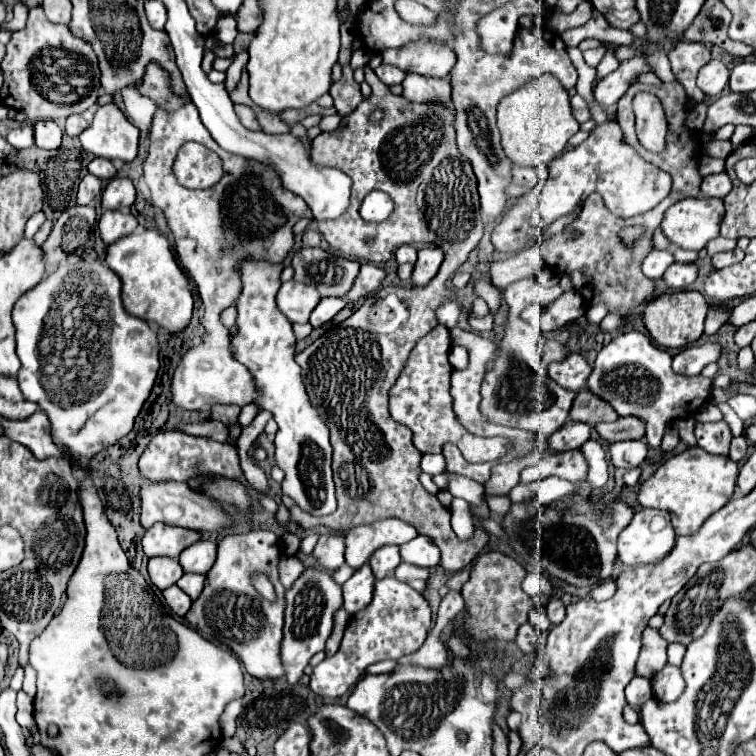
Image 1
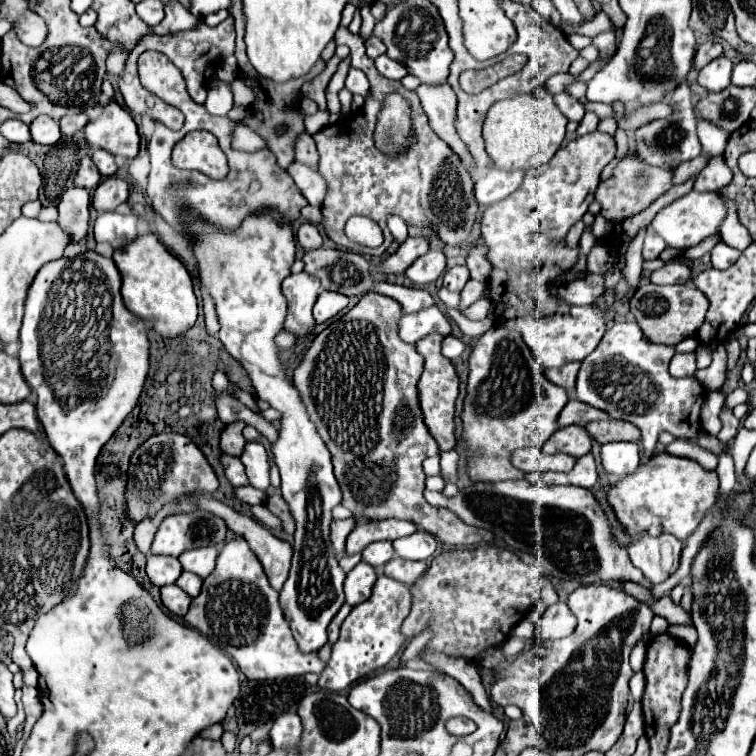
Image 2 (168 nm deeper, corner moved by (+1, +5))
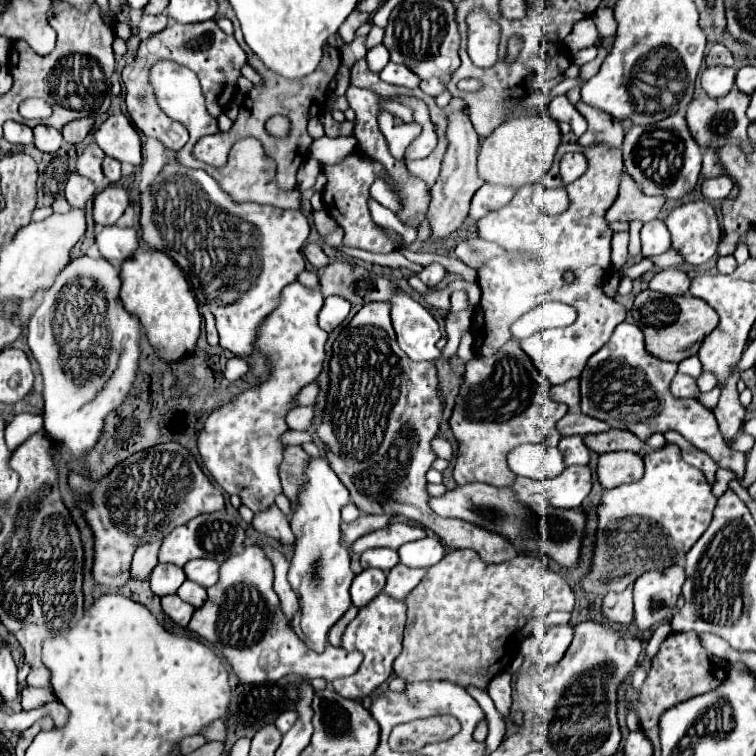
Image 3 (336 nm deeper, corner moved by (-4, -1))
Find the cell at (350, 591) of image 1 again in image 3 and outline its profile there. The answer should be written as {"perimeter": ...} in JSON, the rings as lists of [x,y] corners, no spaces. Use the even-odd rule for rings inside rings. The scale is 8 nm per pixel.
{"perimeter":[[[365,569],[351,583],[351,599],[355,607],[365,607],[385,587],[385,573],[381,569]]]}

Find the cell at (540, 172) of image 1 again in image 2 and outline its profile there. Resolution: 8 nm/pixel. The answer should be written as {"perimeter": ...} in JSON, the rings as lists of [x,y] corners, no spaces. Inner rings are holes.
{"perimeter":[[[488,169],[484,177],[474,183],[474,199],[480,207],[488,207],[506,199],[510,193],[520,187],[524,179],[524,171],[502,171],[502,169]]]}

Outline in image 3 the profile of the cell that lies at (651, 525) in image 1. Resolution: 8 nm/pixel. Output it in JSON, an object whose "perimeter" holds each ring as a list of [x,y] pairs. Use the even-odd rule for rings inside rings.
{"perimeter":[[[681,565],[667,567],[665,571],[645,571],[633,589],[635,599],[635,625],[647,631],[665,621],[673,613],[675,599],[681,593],[685,569]]]}

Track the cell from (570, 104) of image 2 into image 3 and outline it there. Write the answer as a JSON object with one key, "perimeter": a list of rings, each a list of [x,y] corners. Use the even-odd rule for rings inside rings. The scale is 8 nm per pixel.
{"perimeter":[[[565,95],[553,97],[553,101],[549,103],[549,115],[551,115],[555,121],[559,121],[559,123],[563,123],[563,121],[569,123],[571,129],[573,129],[573,133],[575,133],[577,137],[581,137],[581,135],[585,133],[585,129],[587,129],[585,117],[575,109],[575,105],[571,105],[571,103],[567,101]]]}

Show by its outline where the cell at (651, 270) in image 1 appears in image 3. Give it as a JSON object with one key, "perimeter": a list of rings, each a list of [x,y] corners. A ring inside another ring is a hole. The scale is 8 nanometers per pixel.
{"perimeter":[[[649,221],[641,229],[641,245],[643,245],[643,257],[661,255],[671,249],[671,237],[661,221]]]}

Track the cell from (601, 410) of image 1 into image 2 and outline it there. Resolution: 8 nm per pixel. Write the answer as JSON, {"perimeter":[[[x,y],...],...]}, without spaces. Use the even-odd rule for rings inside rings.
{"perimeter":[[[572,399],[572,401],[568,401],[568,405],[560,411],[558,425],[560,425],[560,427],[586,425],[586,423],[590,423],[590,421],[602,421],[602,419],[608,419],[608,415],[606,415],[606,413],[600,413],[600,409],[592,409],[590,405]]]}

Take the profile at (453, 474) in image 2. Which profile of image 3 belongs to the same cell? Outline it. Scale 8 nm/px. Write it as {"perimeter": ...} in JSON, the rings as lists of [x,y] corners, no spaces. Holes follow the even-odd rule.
{"perimeter":[[[435,437],[433,447],[435,447],[435,453],[437,453],[441,459],[451,461],[451,457],[453,457],[453,447],[451,447],[449,441],[445,441],[443,437]]]}

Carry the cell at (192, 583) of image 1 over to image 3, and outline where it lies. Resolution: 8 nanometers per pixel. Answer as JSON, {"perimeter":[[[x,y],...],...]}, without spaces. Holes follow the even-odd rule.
{"perimeter":[[[185,581],[185,583],[179,587],[177,595],[179,595],[183,601],[191,603],[193,607],[201,607],[201,605],[205,603],[205,599],[207,599],[205,587],[201,587],[201,585],[193,583],[193,581]]]}

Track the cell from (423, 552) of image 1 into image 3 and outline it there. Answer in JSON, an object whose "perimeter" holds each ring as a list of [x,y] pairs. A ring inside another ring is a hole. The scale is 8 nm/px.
{"perimeter":[[[435,535],[405,543],[399,547],[401,563],[407,567],[431,567],[439,563],[443,555],[445,555],[445,547]]]}

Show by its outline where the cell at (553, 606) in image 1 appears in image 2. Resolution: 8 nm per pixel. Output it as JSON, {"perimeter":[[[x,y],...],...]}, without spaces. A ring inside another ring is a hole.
{"perimeter":[[[558,601],[544,611],[544,615],[536,627],[536,631],[538,631],[536,637],[540,643],[544,643],[548,639],[562,639],[562,637],[568,637],[574,627],[576,627],[576,617],[572,617],[572,611],[568,609],[566,603]]]}

